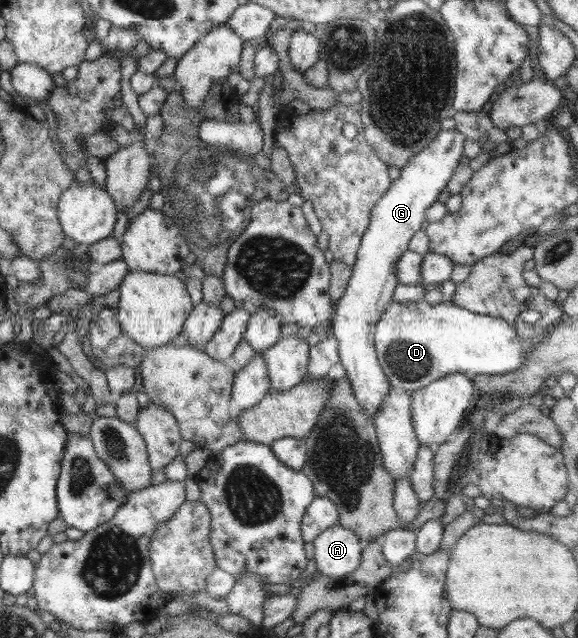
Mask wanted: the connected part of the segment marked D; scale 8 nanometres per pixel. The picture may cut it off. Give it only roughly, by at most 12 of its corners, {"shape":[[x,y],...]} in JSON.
{"shape":[[391,301],[376,322],[390,387],[519,370],[503,317]]}

